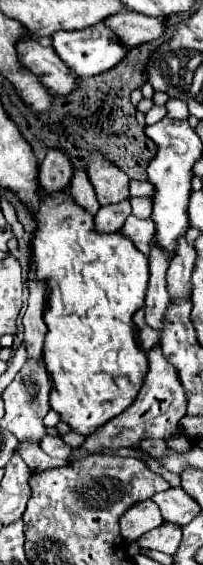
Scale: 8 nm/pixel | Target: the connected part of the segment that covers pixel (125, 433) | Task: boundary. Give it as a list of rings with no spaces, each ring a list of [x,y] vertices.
[[[153,346],[147,356],[149,356],[149,372],[143,380],[143,386],[141,386],[135,402],[123,414],[119,414],[117,418],[99,426],[85,440],[85,444],[75,448],[73,460],[83,460],[89,454],[99,454],[103,450],[117,450],[123,446],[137,448],[139,440],[143,440],[143,438],[171,438],[179,432],[179,420],[185,416],[187,400],[185,400],[183,386],[179,384],[177,370],[163,358],[159,346]]]

